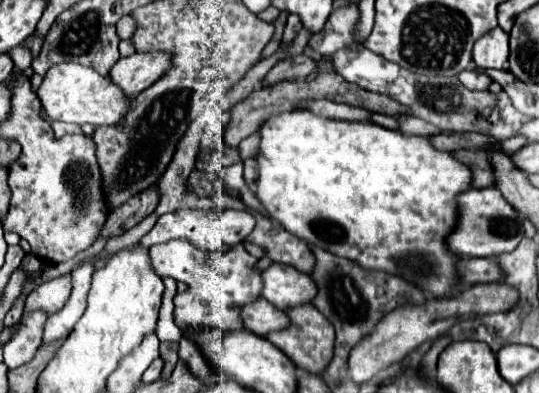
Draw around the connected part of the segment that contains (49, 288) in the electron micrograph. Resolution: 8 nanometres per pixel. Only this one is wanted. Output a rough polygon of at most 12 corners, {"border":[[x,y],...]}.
{"border":[[72,274],[46,280],[26,296],[24,314],[52,316],[72,292]]}

